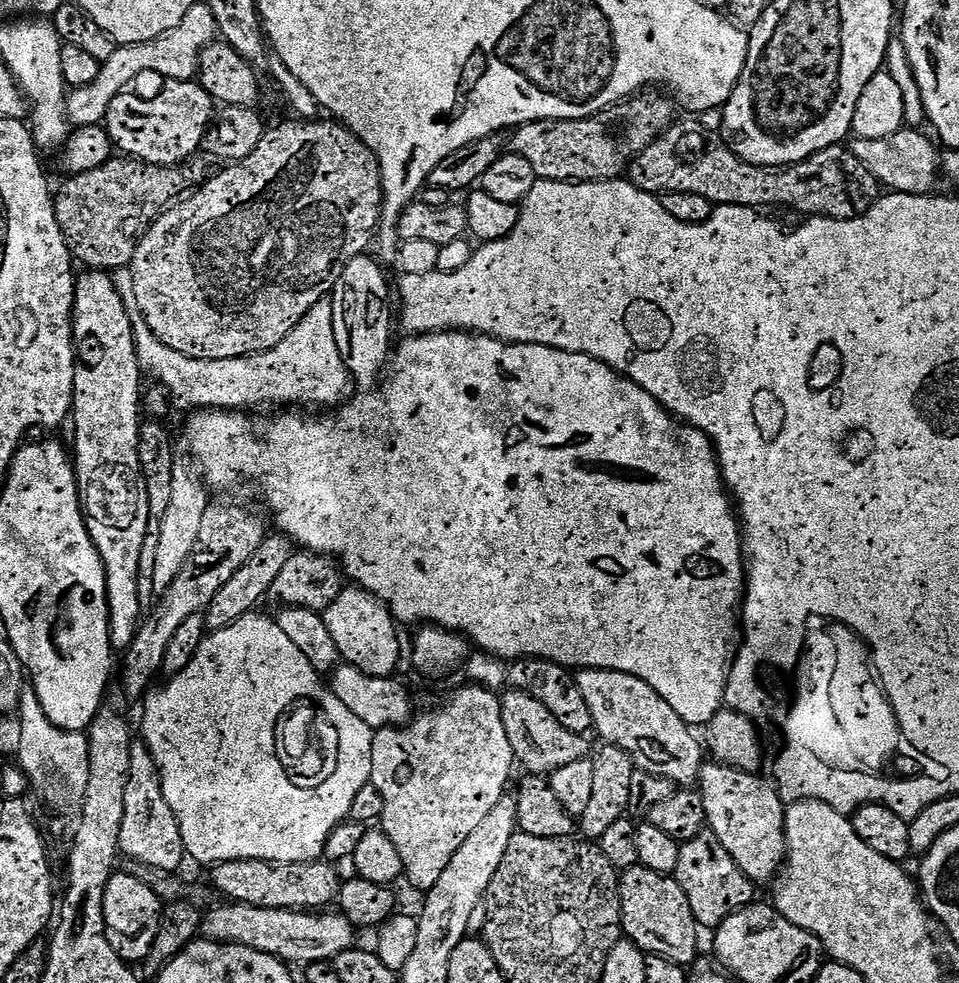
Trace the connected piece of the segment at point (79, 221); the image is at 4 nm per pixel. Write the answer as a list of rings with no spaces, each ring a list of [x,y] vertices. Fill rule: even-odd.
[[[113,158],[98,166],[98,170],[75,173],[54,196],[58,226],[73,257],[81,260],[88,270],[124,270],[136,253],[138,242],[150,230],[161,211],[177,203],[185,195],[184,171],[180,166],[161,168],[159,164],[145,164],[142,160]]]

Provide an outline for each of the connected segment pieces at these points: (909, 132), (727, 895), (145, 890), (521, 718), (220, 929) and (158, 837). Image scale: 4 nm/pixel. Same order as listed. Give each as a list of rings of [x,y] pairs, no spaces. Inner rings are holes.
[[[905,126],[900,131],[890,134],[890,138],[853,139],[850,150],[854,154],[854,158],[858,158],[858,162],[862,162],[862,166],[866,166],[866,170],[870,170],[870,174],[874,174],[874,178],[885,189],[915,196],[927,196],[935,189],[932,187],[935,186],[936,179],[939,181],[942,176],[942,156],[939,151],[936,153],[937,145],[933,144],[920,133],[920,130],[912,126]]]
[[[711,830],[698,834],[698,838],[683,841],[678,854],[678,866],[674,873],[678,886],[682,886],[682,894],[690,902],[690,910],[694,910],[694,918],[701,929],[715,930],[720,927],[730,914],[742,910],[747,904],[757,899],[757,885],[730,858],[726,846],[718,842],[718,838]]]
[[[123,870],[112,875],[104,895],[104,921],[110,946],[114,946],[124,961],[139,962],[146,958],[146,954],[150,954],[150,946],[154,946],[154,938],[158,934],[161,915],[162,901],[147,879],[139,880]]]
[[[508,690],[500,696],[502,710],[502,726],[506,726],[506,738],[510,738],[510,750],[514,750],[517,765],[528,774],[535,774],[541,778],[547,777],[554,770],[562,770],[562,766],[570,762],[578,762],[589,755],[587,735],[571,732],[542,706],[530,694]]]
[[[235,902],[221,905],[221,908],[203,913],[200,922],[200,936],[203,939],[219,944],[241,944],[262,954],[270,954],[289,966],[307,966],[323,960],[331,962],[354,944],[352,923],[339,914],[324,916],[328,914],[290,908],[259,908]]]
[[[143,742],[133,743],[130,750],[130,774],[126,778],[126,807],[122,813],[120,851],[125,857],[128,855],[134,863],[141,864],[144,868],[153,868],[153,873],[156,874],[176,874],[180,868],[180,863],[186,860],[182,830],[174,818],[174,810],[170,810],[170,806],[162,794],[160,771]]]

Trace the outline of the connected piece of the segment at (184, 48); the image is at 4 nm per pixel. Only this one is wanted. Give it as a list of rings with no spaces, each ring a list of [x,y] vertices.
[[[197,2],[186,10],[186,18],[174,26],[166,34],[154,38],[150,42],[118,46],[114,54],[100,65],[98,78],[90,86],[71,89],[67,93],[67,115],[70,125],[76,128],[95,128],[103,125],[104,115],[110,110],[110,102],[118,98],[139,76],[153,72],[156,76],[164,76],[165,81],[197,79],[200,70],[200,56],[205,48],[217,43],[218,29],[216,19],[207,3]]]

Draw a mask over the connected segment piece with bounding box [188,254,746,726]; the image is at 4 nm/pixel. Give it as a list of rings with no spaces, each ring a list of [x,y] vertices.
[[[365,254],[354,258],[350,262],[350,266],[346,266],[346,270],[342,270],[342,278],[338,278],[334,289],[338,350],[342,354],[344,365],[348,367],[349,377],[354,381],[355,387],[357,384],[360,388],[368,389],[365,392],[358,393],[357,396],[355,393],[335,414],[304,414],[308,416],[299,416],[296,413],[299,411],[296,410],[284,410],[279,414],[249,414],[244,410],[225,410],[223,408],[193,411],[189,415],[192,417],[188,420],[188,448],[192,451],[193,458],[200,463],[198,472],[203,483],[209,489],[215,490],[215,488],[232,488],[235,484],[242,483],[243,480],[253,480],[260,487],[260,492],[264,495],[269,510],[272,511],[272,520],[276,523],[275,531],[279,535],[288,537],[297,549],[314,552],[318,556],[326,556],[335,560],[345,577],[355,587],[363,588],[365,592],[376,597],[391,612],[392,619],[401,625],[416,624],[415,626],[420,626],[427,622],[429,625],[446,628],[450,632],[457,632],[475,647],[477,644],[481,648],[479,649],[481,653],[501,662],[549,660],[569,670],[601,668],[611,672],[625,672],[631,676],[642,678],[642,682],[646,682],[663,700],[670,702],[670,706],[674,706],[674,714],[678,714],[678,718],[685,720],[689,726],[697,726],[696,724],[706,726],[710,722],[710,718],[714,718],[714,714],[718,714],[721,708],[725,707],[724,691],[730,675],[728,647],[732,644],[732,635],[735,632],[737,635],[738,632],[738,609],[741,607],[746,587],[745,544],[742,539],[742,524],[739,519],[736,521],[737,513],[734,511],[733,501],[730,499],[721,477],[720,461],[716,459],[716,450],[713,448],[711,440],[704,432],[673,418],[649,392],[642,390],[642,386],[638,386],[628,377],[620,375],[610,366],[603,364],[601,360],[595,360],[593,356],[574,354],[566,350],[558,350],[550,346],[538,346],[537,344],[507,344],[505,340],[496,340],[492,336],[481,336],[475,332],[463,330],[434,332],[427,336],[404,338],[408,340],[401,342],[400,349],[397,350],[396,357],[392,360],[392,369],[389,370],[388,377],[377,388],[372,388],[379,382],[380,375],[383,374],[384,367],[388,364],[388,355],[392,352],[392,324],[387,320],[388,280],[384,277],[383,270],[370,257],[371,255]]]

